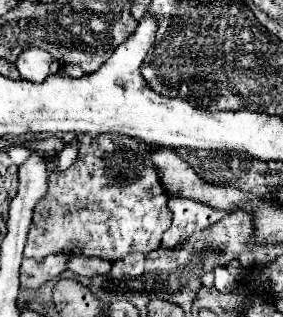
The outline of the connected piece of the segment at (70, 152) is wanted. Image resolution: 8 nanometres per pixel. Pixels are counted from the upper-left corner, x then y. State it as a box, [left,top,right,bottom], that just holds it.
[55,143,77,172]

